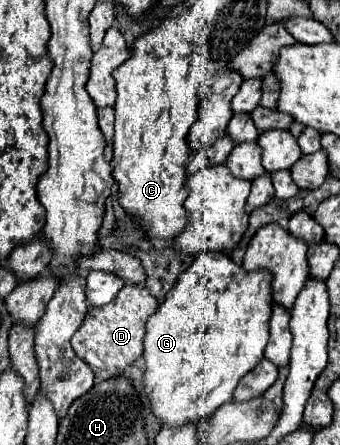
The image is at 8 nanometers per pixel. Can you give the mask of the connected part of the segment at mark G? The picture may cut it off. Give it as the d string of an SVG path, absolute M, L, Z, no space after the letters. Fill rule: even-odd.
M220 251L197 255L146 325L144 389L158 421L162 425L180 427L188 421L212 417L220 405L232 401L232 393L236 401L248 401L262 395L278 377L278 367L270 359L262 359L262 351L268 343L270 317L272 279L268 279L268 271L244 271L244 265L234 263L230 255Z

